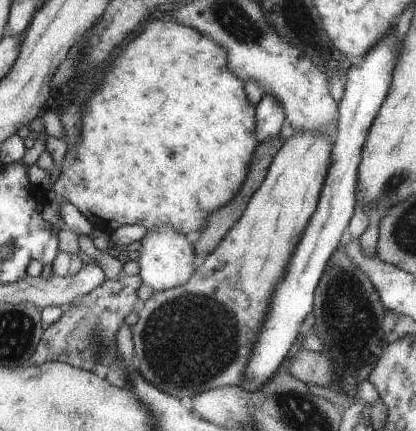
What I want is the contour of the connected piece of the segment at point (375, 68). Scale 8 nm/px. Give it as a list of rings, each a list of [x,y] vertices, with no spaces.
[[[394,29],[387,34],[375,47],[366,53],[358,65],[349,65],[347,77],[343,77],[344,96],[338,104],[339,117],[337,129],[334,130],[334,145],[330,157],[330,166],[323,182],[320,196],[309,223],[297,244],[294,254],[289,260],[288,270],[284,278],[277,284],[272,295],[272,305],[268,317],[265,318],[259,337],[253,346],[244,383],[248,390],[260,390],[268,382],[274,371],[284,362],[291,349],[300,341],[301,325],[309,320],[313,311],[315,289],[325,271],[331,252],[339,250],[346,237],[347,227],[355,213],[355,198],[358,191],[358,167],[361,161],[362,149],[366,137],[381,107],[385,101],[394,70],[396,37]]]

